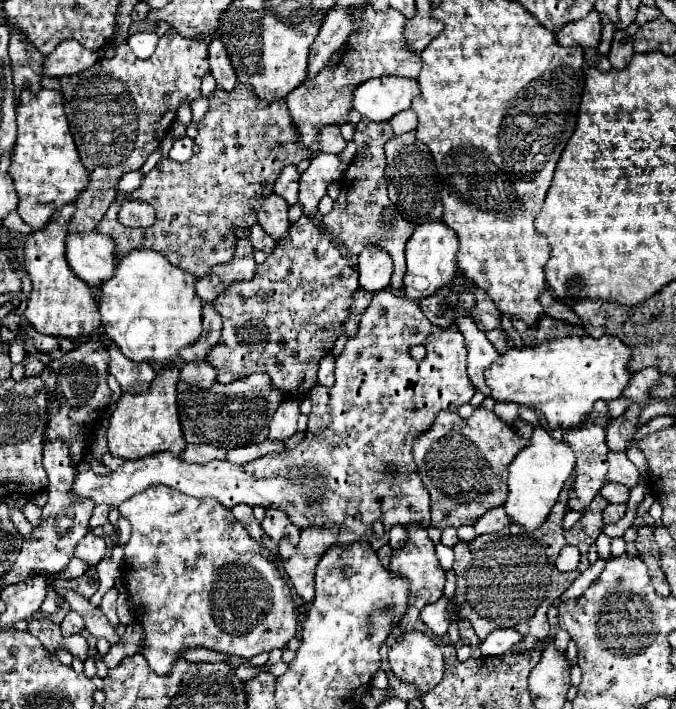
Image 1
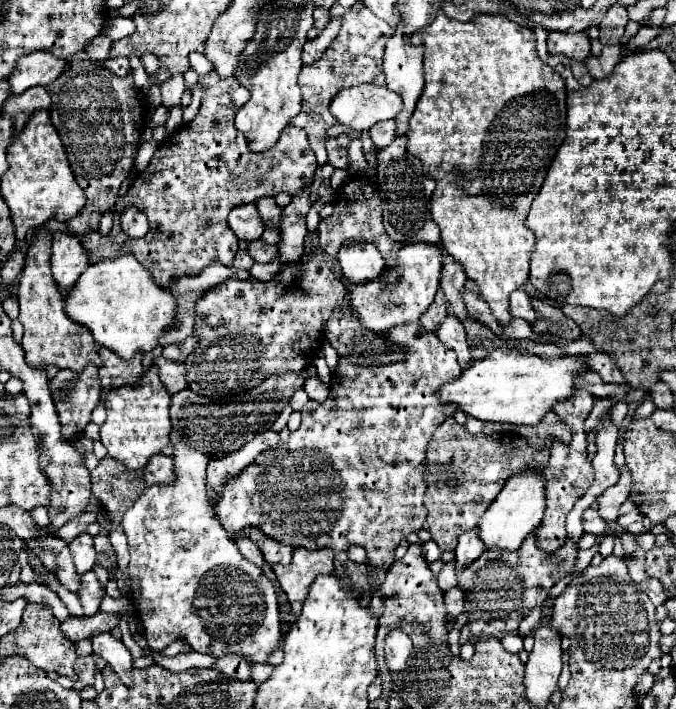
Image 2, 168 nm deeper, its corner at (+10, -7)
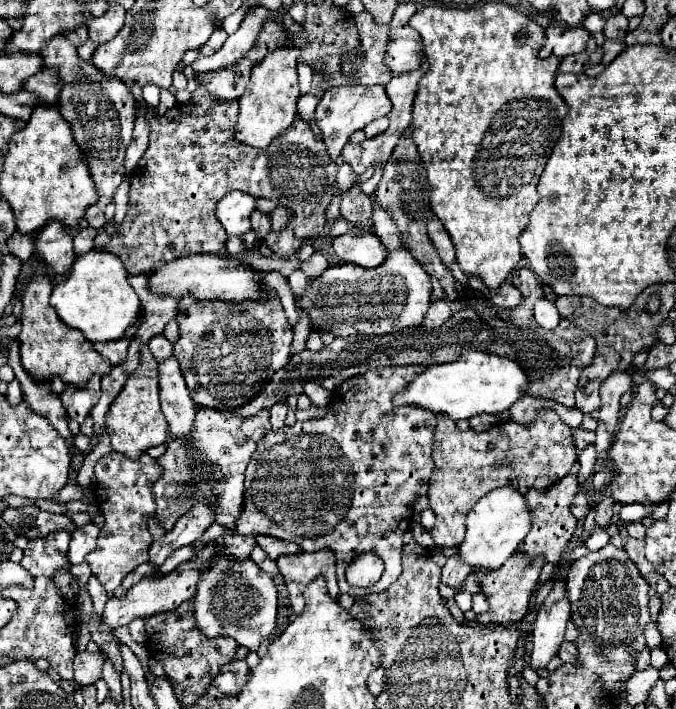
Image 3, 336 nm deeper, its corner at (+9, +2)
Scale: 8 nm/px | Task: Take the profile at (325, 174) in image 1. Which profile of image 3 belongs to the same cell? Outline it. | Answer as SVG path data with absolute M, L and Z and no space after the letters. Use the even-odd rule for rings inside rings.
M277 206L277 210L273 210L269 214L271 214L271 224L273 224L273 230L275 232L287 228L287 220L291 220L291 212L287 208L279 208Z

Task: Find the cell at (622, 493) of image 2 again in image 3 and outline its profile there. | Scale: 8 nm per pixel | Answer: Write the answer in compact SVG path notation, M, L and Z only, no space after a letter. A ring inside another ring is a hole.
M603 496L601 500L599 500L599 504L595 506L595 522L597 522L597 526L609 526L609 522L611 522L611 518L613 518L613 506L615 506L615 500L611 500L609 496Z

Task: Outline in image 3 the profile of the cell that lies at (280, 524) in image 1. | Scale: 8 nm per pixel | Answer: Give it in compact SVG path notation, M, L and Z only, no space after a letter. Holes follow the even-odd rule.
M257 536L257 544L267 552L267 556L269 556L271 560L277 560L277 558L283 556L283 554L301 552L301 548L299 548L297 544L291 544L291 542L273 538L273 536Z

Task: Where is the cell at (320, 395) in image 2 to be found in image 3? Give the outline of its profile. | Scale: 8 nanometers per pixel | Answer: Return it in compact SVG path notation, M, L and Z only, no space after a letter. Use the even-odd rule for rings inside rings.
M307 382L305 384L305 394L309 396L311 404L319 406L319 408L325 408L327 402L329 402L329 396L331 396L331 392L327 388L323 388L323 386L315 384L315 382Z

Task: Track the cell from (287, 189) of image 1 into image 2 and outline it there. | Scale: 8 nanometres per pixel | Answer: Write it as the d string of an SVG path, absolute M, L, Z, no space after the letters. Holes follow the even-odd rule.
M262 199L256 203L258 213L260 213L260 221L264 223L264 227L278 227L282 209L274 203L274 199Z

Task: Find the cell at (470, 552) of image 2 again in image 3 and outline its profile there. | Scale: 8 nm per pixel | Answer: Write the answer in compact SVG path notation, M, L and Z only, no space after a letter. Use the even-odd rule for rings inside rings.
M459 550L447 558L447 564L443 566L443 574L441 574L441 582L451 586L453 590L459 590L459 586L463 584L463 580L471 574L471 568L467 568L467 564L463 564L463 560L459 560Z

